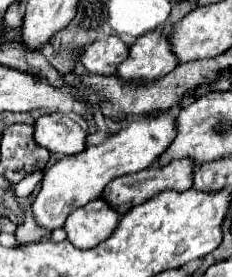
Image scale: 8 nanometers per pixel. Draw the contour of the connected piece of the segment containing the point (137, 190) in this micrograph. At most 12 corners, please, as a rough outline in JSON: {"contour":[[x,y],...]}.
{"contour":[[172,161],[108,183],[120,215],[162,191],[192,187],[192,161]]}

